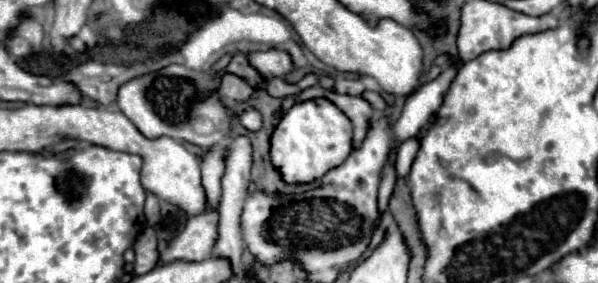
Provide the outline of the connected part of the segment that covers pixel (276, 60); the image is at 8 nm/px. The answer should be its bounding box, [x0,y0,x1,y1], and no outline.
[248,50,292,76]

